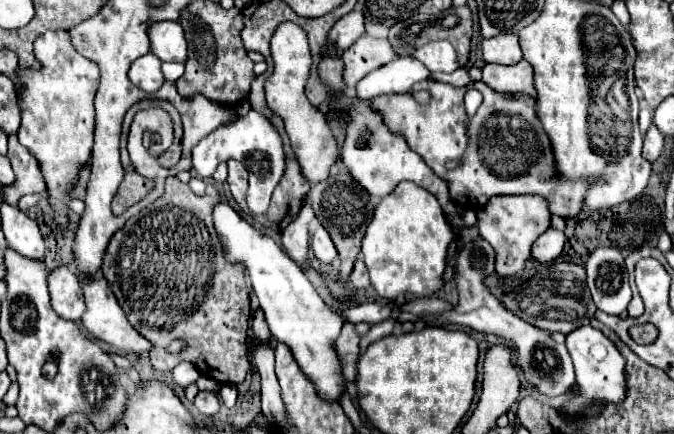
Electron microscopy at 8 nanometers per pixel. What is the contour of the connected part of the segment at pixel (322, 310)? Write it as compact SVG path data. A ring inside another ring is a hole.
M219 202L213 208L213 222L227 262L241 264L247 270L247 276L251 278L253 290L265 312L271 334L293 350L301 370L315 382L319 396L339 402L341 392L345 390L345 378L341 374L341 364L337 362L339 358L337 352L333 350L333 342L339 336L341 326L345 322L353 321L353 318L354 323L361 321L370 322L372 325L380 323L389 318L391 308L387 304L363 303L345 312L335 312L329 306L325 306L325 302L319 298L307 276L281 250L281 246L273 238L257 232L229 204Z

